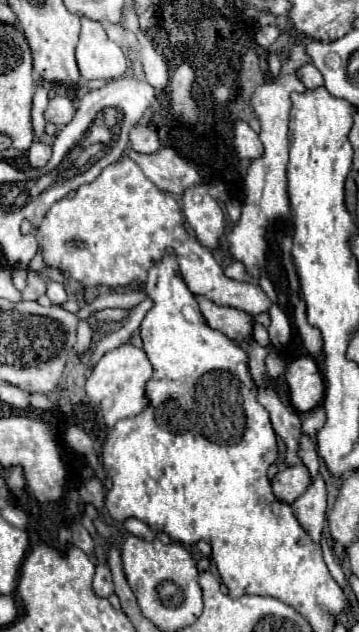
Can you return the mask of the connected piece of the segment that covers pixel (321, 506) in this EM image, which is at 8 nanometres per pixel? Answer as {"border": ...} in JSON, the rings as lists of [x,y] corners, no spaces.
{"border":[[[317,476],[317,480],[309,486],[309,490],[301,498],[297,498],[297,502],[293,502],[291,506],[295,510],[299,524],[307,530],[307,534],[313,538],[313,542],[321,544],[321,532],[323,532],[325,510],[327,510],[323,478]]]}

